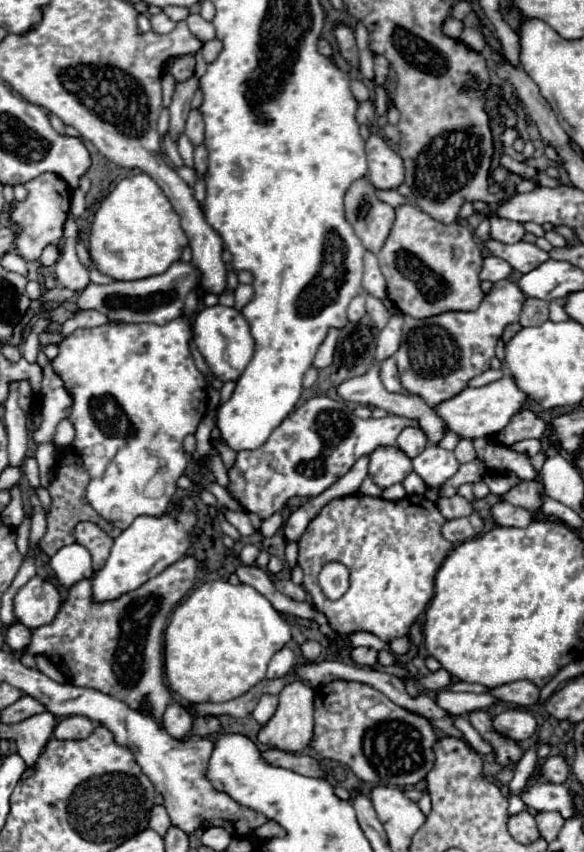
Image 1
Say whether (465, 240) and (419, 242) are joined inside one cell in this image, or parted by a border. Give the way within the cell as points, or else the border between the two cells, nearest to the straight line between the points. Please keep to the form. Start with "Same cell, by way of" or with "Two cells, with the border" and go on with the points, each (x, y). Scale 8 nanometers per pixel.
Same cell, by way of (437, 248)

